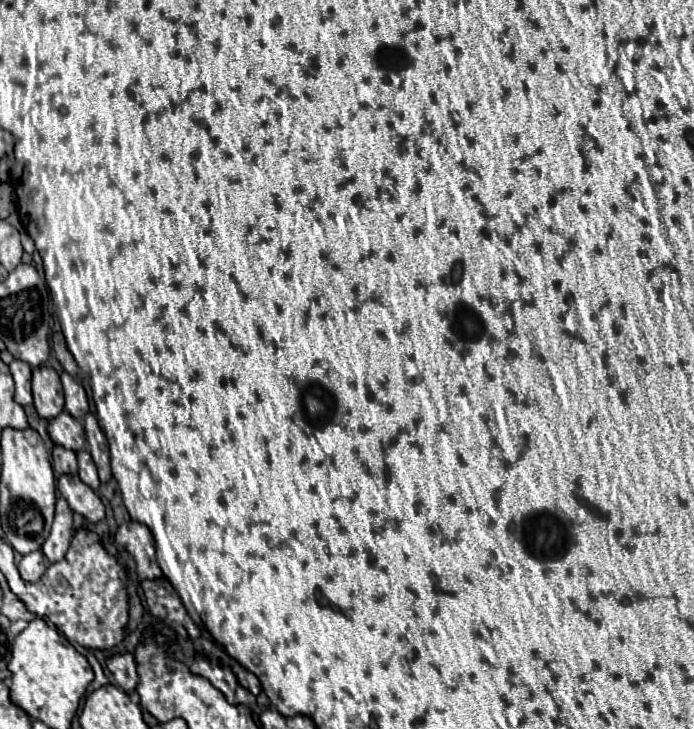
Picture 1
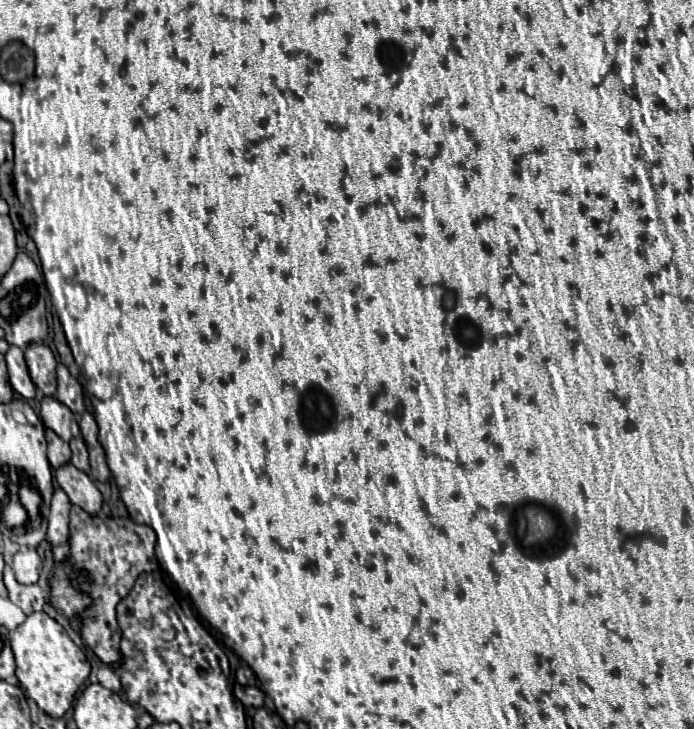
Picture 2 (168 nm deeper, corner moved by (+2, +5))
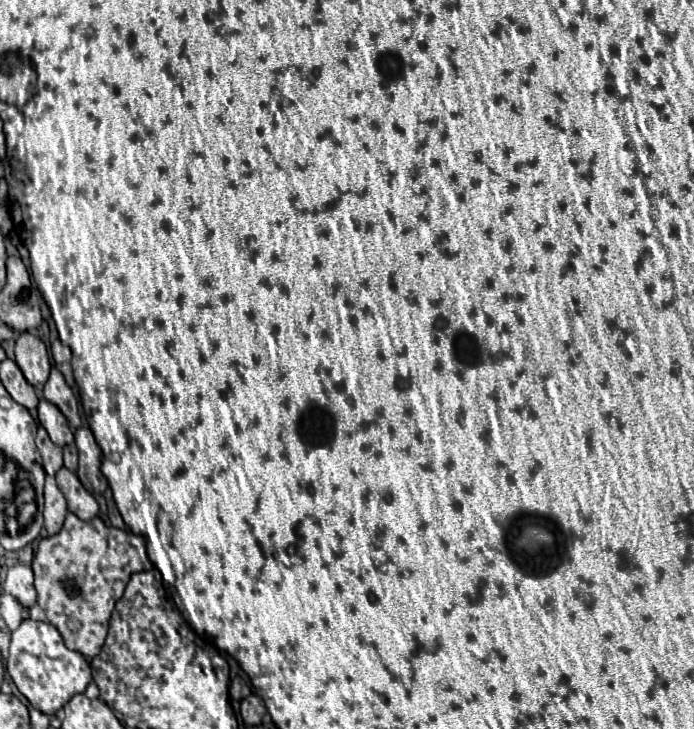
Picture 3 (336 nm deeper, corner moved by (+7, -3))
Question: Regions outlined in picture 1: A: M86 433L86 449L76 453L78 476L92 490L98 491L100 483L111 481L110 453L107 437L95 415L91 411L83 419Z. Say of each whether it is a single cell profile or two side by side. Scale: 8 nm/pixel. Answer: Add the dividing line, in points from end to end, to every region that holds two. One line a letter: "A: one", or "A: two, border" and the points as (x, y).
A: two, border (87, 448), (96, 467), (100, 482)

